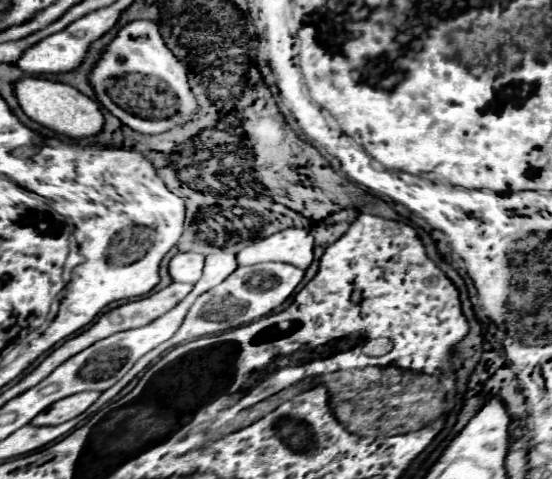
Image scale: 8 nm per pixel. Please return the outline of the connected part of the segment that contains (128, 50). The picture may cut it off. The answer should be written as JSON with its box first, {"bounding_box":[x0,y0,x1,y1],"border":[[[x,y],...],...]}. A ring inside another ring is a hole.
{"bounding_box":[90,20,198,134],"border":[[[134,20],[130,24],[126,24],[118,36],[108,44],[106,52],[102,54],[100,62],[96,64],[96,68],[92,70],[90,74],[90,82],[98,94],[98,100],[126,126],[130,126],[132,130],[140,132],[140,134],[162,134],[162,132],[168,132],[172,130],[174,126],[182,126],[182,124],[188,124],[194,120],[196,112],[198,112],[198,100],[194,98],[192,90],[190,90],[190,84],[188,84],[188,72],[186,68],[182,66],[182,62],[170,52],[170,48],[164,44],[160,32],[158,32],[158,26],[152,22],[152,20]],[[122,74],[142,74],[142,76],[152,76],[152,78],[158,78],[158,80],[164,80],[168,84],[168,88],[176,94],[178,98],[178,110],[174,116],[170,118],[154,118],[154,120],[144,120],[140,116],[134,116],[132,112],[124,112],[124,108],[120,108],[106,92],[106,84]]]}

